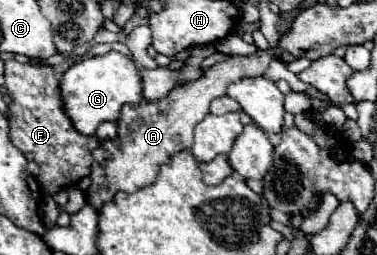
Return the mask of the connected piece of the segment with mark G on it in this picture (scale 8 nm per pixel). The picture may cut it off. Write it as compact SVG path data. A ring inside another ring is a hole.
M111 50L107 54L91 56L73 64L63 74L61 96L65 102L65 112L73 120L73 126L81 134L93 136L101 122L117 122L125 104L137 106L143 100L143 82L135 60L127 54Z

